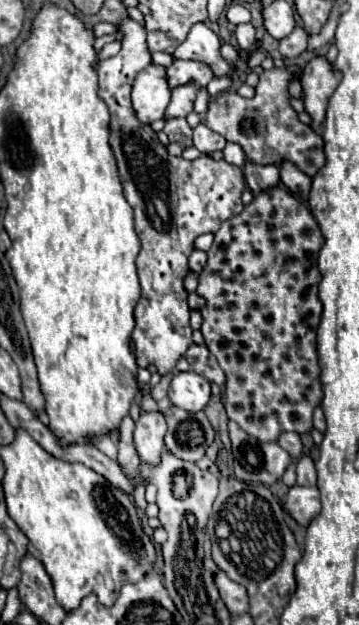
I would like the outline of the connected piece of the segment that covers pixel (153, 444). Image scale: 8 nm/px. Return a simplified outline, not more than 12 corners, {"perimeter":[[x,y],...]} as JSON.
{"perimeter":[[161,411],[141,413],[135,447],[143,463],[161,461],[167,423]]}

